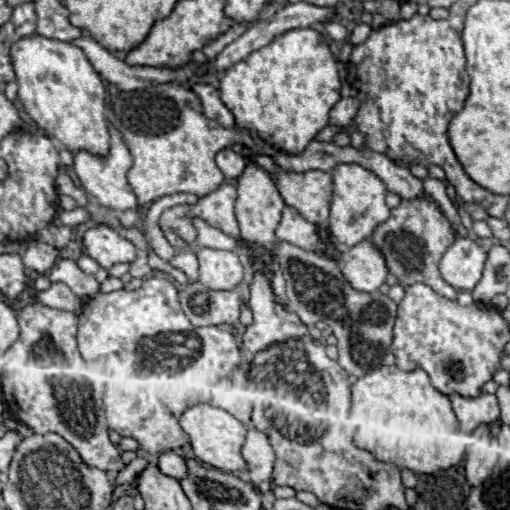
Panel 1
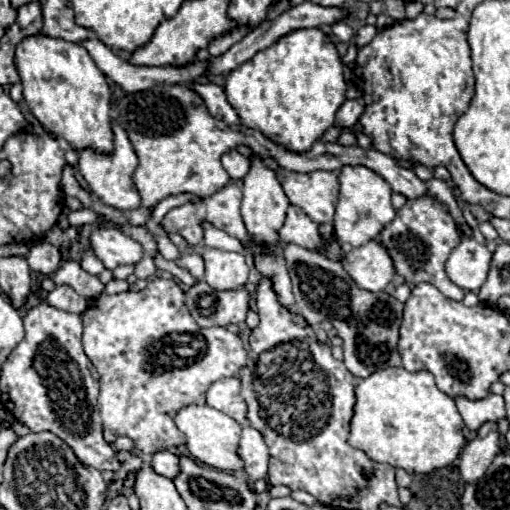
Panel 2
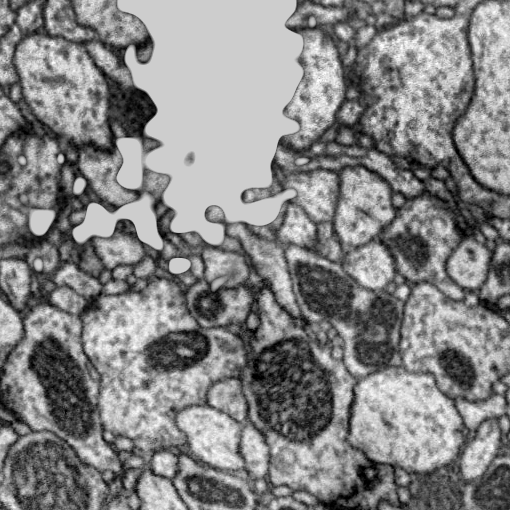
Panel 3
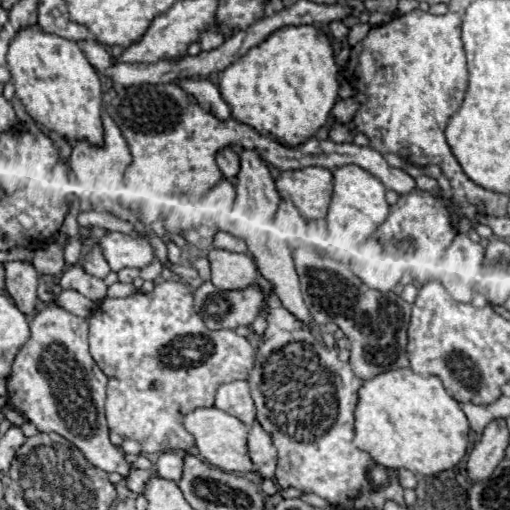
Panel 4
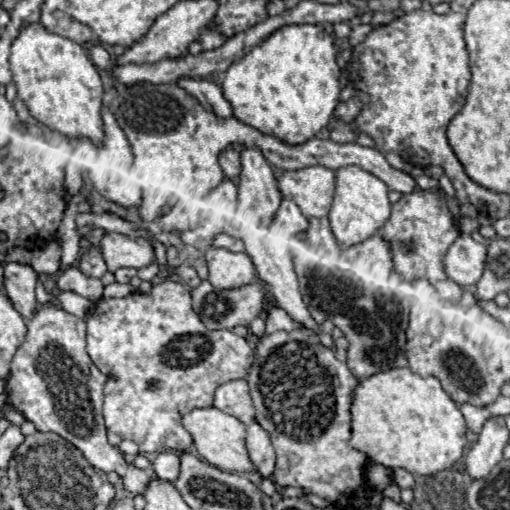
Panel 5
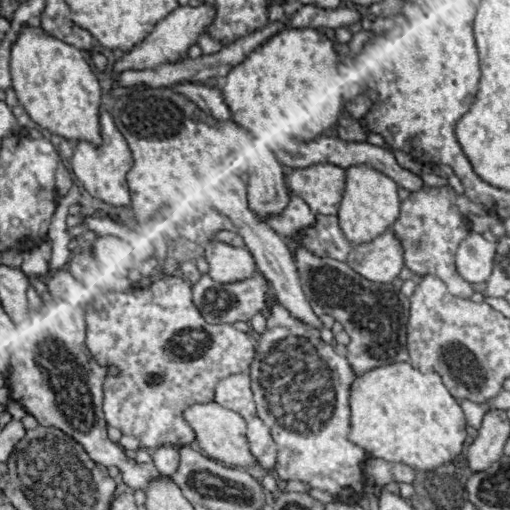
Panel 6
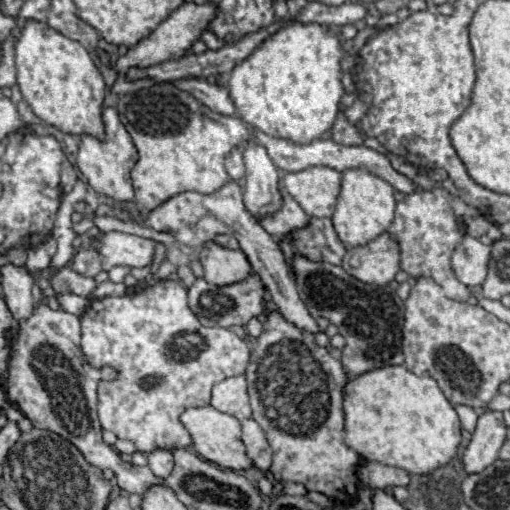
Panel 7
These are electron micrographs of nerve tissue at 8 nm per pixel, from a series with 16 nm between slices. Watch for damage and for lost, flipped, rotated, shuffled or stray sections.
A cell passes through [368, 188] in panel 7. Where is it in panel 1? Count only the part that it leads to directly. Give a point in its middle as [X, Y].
[359, 205]

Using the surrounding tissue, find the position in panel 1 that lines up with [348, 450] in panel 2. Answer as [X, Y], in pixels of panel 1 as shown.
[353, 451]

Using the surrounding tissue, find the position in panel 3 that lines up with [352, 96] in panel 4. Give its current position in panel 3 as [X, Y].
[359, 98]

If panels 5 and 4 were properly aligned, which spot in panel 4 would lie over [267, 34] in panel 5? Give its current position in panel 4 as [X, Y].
[265, 34]

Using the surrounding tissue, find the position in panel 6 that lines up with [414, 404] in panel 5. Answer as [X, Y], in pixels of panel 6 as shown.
[414, 399]

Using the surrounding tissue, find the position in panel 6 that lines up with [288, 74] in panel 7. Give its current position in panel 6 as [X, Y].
[283, 78]

